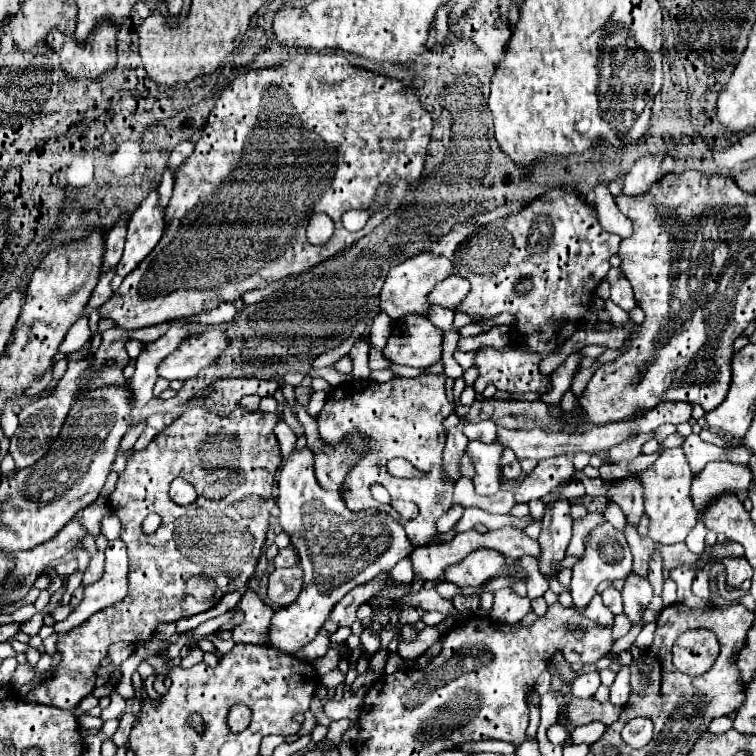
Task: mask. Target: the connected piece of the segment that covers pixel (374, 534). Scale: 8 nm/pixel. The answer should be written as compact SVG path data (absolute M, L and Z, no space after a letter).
M308 447L292 449L292 453L288 455L280 471L280 477L278 477L278 493L280 493L278 495L278 507L280 507L278 519L282 523L282 529L292 537L292 545L298 551L300 567L304 569L304 587L302 587L300 597L292 605L274 613L268 637L274 649L302 649L320 633L334 605L350 589L370 581L380 571L390 571L400 559L408 557L410 551L414 551L414 543L410 543L410 539L404 533L404 527L396 519L392 519L388 513L384 515L384 519L382 517L378 519L370 513L352 513L346 507L340 493L330 493L322 489L314 475L314 453Z

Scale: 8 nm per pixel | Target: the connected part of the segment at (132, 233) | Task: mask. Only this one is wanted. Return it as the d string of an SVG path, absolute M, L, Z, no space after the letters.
M150 193L128 221L124 255L116 275L126 277L156 247L164 233L164 211L158 207L158 193Z

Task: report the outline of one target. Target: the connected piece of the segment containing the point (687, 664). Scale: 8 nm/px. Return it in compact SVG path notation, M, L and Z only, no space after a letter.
M694 629L680 635L678 645L672 647L672 663L678 671L698 677L704 675L716 661L720 651L718 639L712 631Z

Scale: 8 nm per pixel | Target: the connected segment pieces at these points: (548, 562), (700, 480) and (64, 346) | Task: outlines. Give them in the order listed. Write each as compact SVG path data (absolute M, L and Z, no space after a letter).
M560 499L548 503L546 515L542 519L542 533L538 537L538 545L540 545L538 559L540 559L540 573L544 579L552 579L558 575L570 539L572 539L570 501Z
M712 461L708 463L698 477L694 477L690 495L692 503L702 515L706 511L706 505L714 503L718 495L722 493L738 493L742 489L748 489L752 481L752 471L748 465L742 463L732 463L732 461Z
M82 315L69 329L59 347L59 352L72 353L83 348L92 336L88 323L89 318Z

